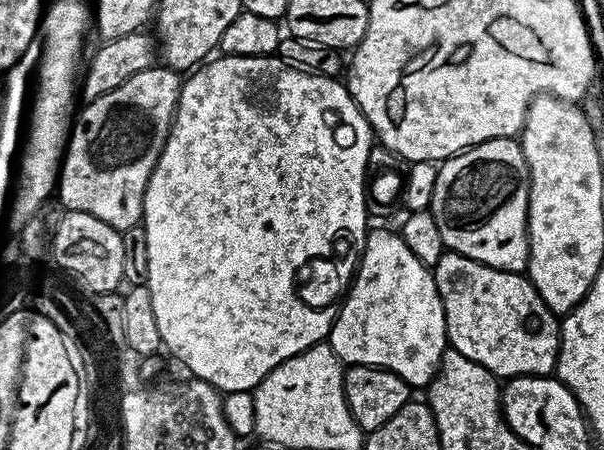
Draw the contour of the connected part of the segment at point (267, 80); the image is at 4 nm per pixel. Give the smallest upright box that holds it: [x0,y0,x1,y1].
[143,55,375,394]

